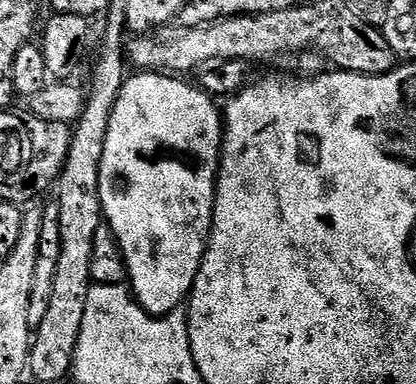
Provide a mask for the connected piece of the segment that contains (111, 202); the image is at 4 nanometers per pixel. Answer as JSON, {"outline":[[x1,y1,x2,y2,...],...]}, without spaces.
{"outline":[[138,72,133,76,127,77,126,82,122,86,120,96,116,100,116,108,112,108,112,120,108,124,108,140,104,140,104,156,100,160,100,200,102,201,102,213,104,215,105,225,112,228,112,232,118,237,118,243,122,249,122,255,126,261,126,277,128,279,129,289,132,291,134,298,138,303,155,316,163,314,171,314,173,310,179,309,189,299,190,290,196,284,196,276,202,267,204,260,204,252,207,244,210,243,210,230,214,227,214,189,218,186,218,168,222,160,222,135,224,133,224,114,220,109,219,103,215,101,211,95,207,94,205,90,199,88,197,85,191,84,189,86,186,80,178,76,171,76,166,72]]}

